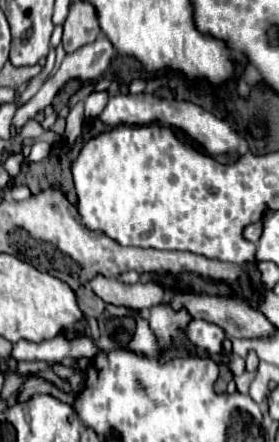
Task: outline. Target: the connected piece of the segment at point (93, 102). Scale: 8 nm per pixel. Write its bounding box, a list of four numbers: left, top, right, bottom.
[84,91,108,119]

